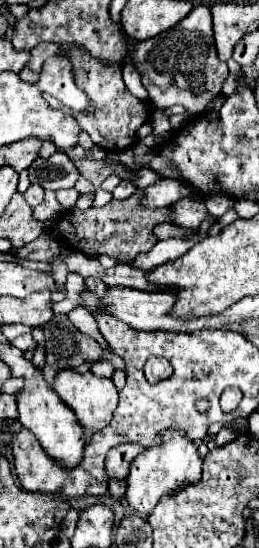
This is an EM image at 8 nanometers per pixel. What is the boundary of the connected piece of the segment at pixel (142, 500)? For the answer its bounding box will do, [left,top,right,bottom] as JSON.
[126,431,202,517]

